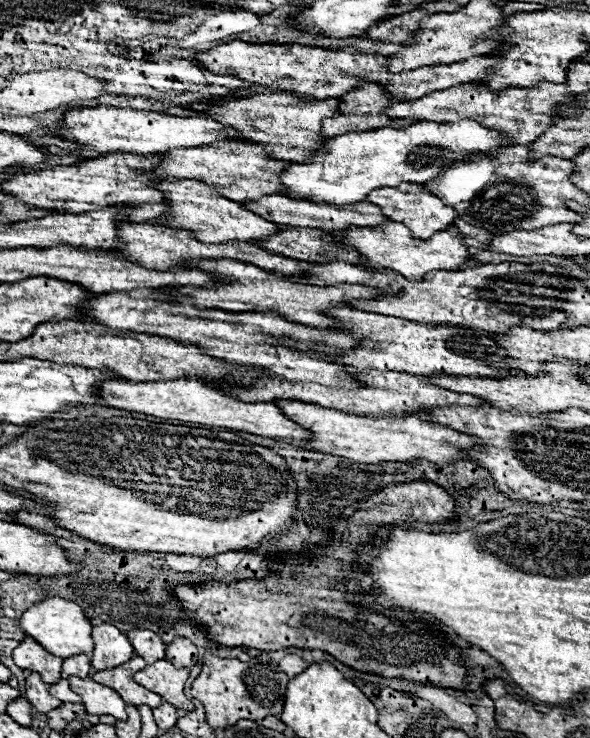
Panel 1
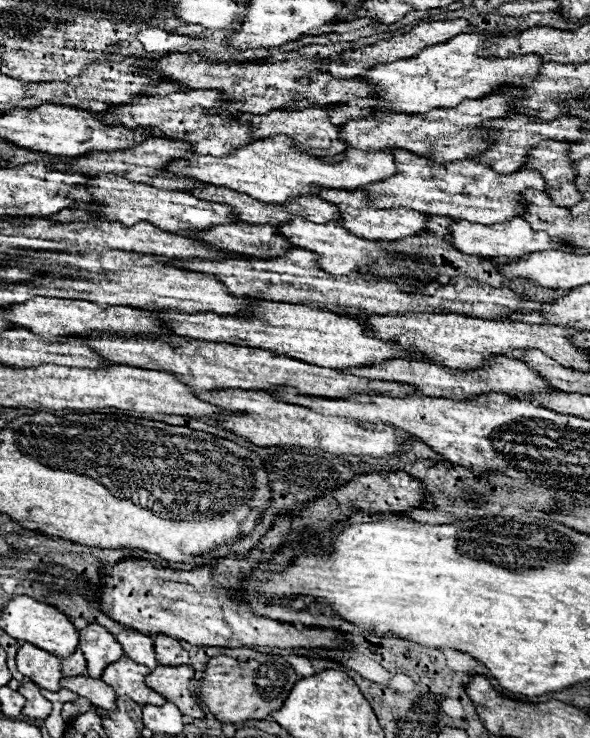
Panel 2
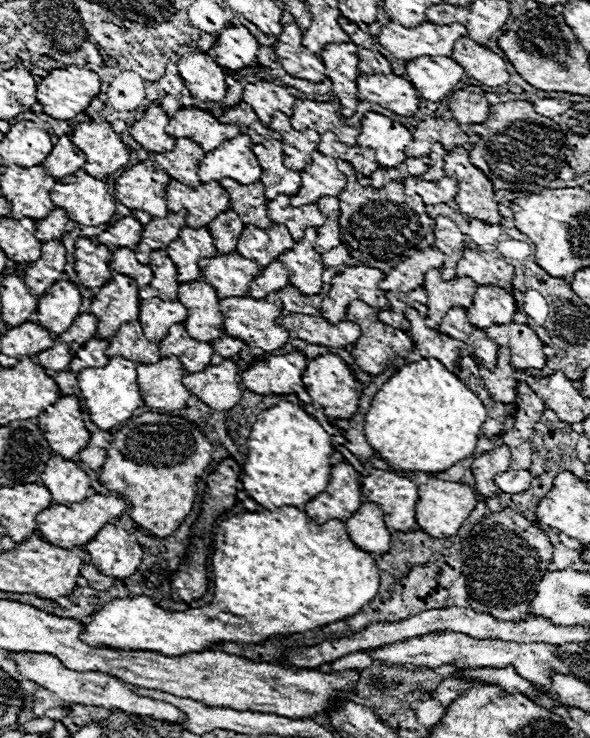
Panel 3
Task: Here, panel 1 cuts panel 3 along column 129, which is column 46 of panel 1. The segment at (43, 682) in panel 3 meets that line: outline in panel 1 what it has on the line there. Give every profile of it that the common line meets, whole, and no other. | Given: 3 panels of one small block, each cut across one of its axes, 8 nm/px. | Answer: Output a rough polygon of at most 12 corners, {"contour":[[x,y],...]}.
{"contour":[[36,672],[26,678],[26,698],[42,714],[62,704]]}

